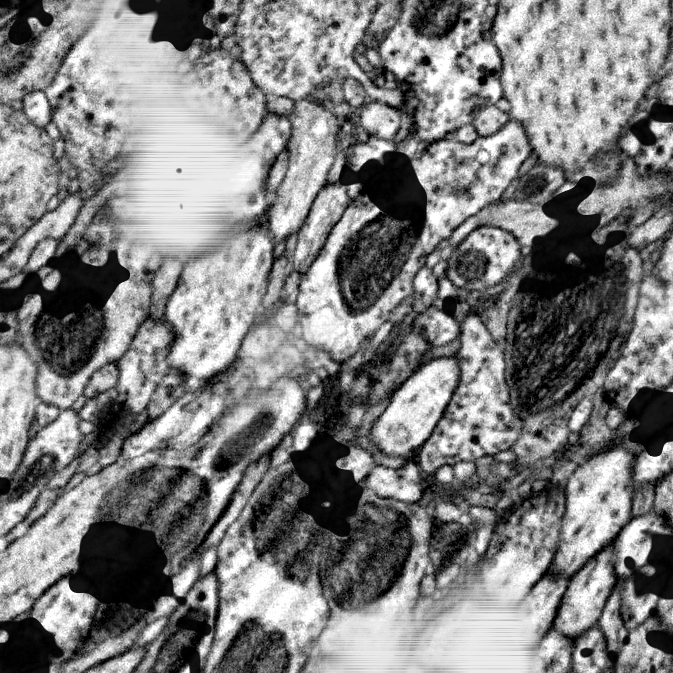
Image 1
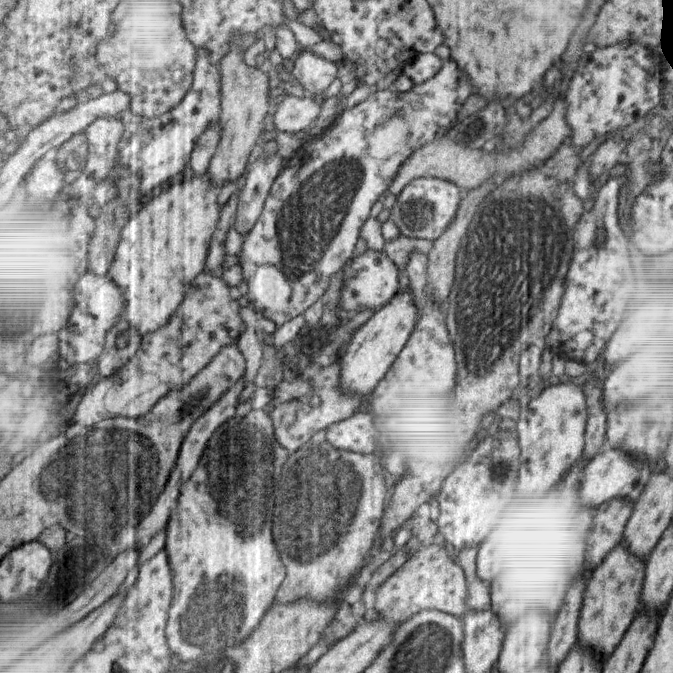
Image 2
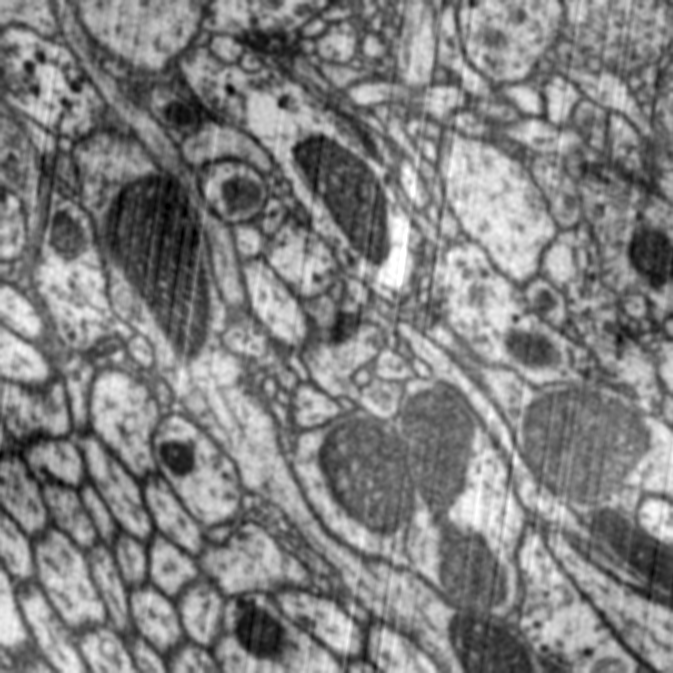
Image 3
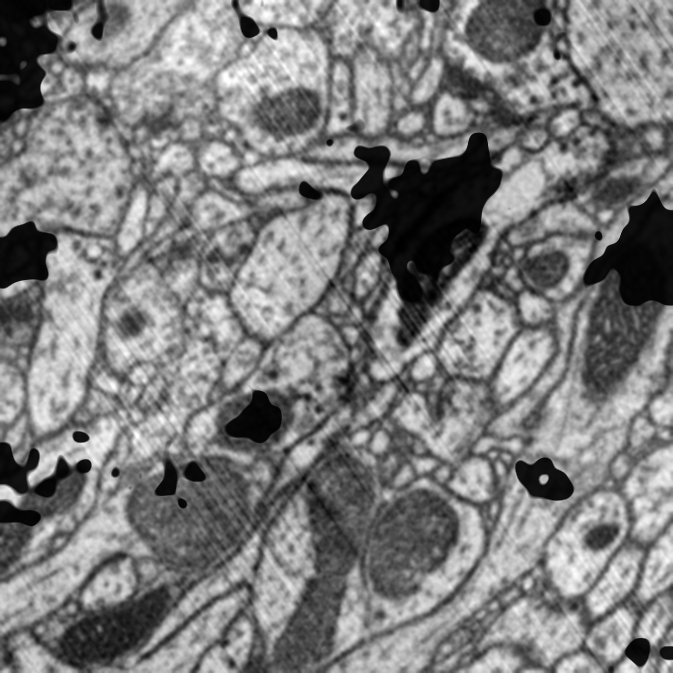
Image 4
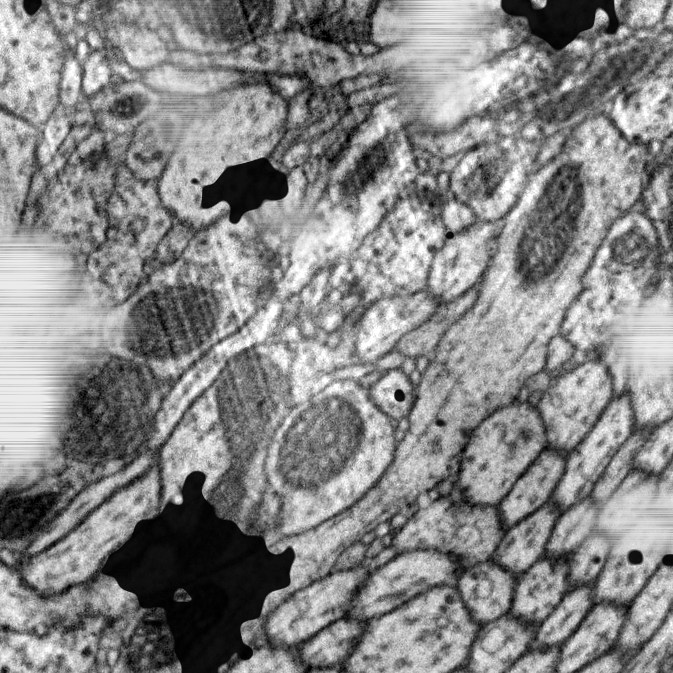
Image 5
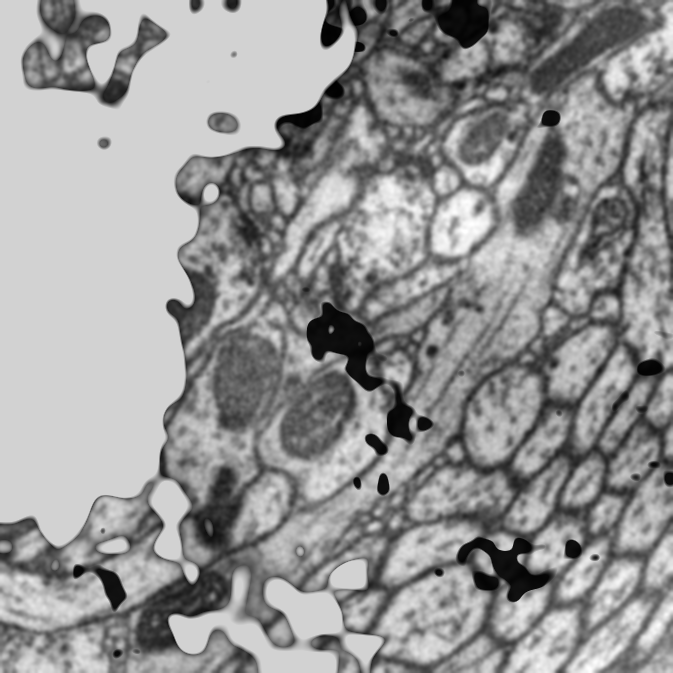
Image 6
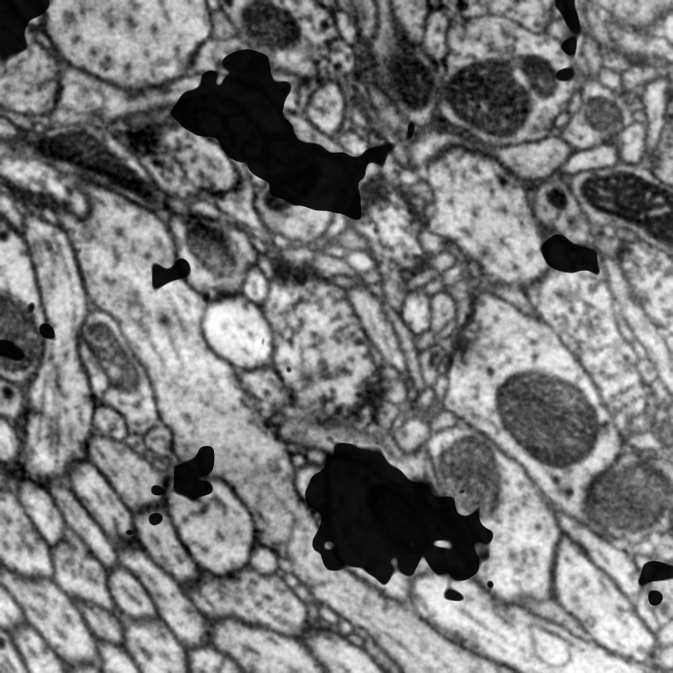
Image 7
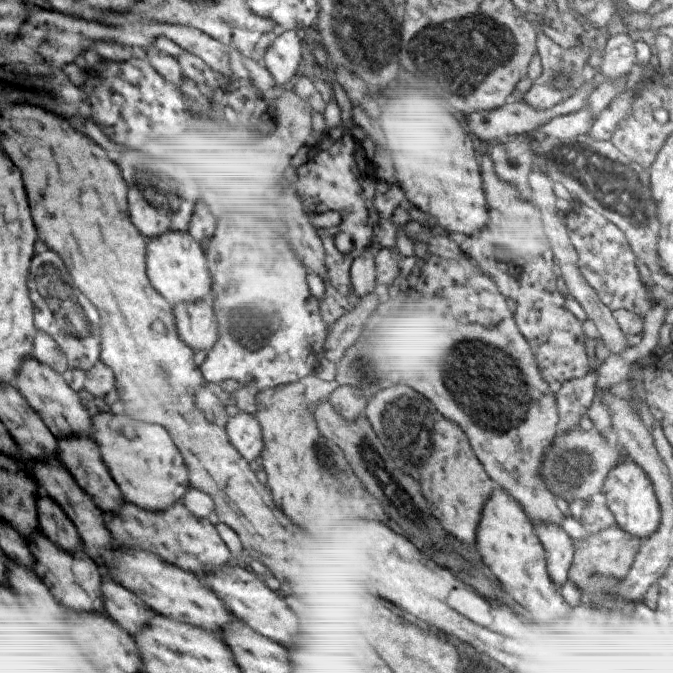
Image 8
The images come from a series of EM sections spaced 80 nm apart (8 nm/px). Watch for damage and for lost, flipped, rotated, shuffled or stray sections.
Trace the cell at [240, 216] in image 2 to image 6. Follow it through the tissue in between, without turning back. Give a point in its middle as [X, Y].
[285, 191]

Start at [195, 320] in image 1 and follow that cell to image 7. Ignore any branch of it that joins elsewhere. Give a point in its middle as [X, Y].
[477, 204]

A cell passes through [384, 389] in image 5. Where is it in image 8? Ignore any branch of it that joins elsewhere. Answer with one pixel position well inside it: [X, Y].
[244, 432]

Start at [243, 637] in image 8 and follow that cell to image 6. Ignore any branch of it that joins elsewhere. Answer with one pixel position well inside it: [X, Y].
[352, 618]

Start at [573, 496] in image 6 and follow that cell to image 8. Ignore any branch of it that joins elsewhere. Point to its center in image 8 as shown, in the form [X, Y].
[53, 522]

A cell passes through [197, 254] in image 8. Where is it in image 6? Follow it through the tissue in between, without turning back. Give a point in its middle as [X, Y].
[462, 222]

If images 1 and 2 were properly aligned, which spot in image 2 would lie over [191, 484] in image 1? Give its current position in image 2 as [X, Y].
[142, 449]

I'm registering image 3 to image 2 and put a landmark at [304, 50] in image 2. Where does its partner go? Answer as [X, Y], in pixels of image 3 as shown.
[348, 26]

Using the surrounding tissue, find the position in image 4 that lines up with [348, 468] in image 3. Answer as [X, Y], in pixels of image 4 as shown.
[429, 545]

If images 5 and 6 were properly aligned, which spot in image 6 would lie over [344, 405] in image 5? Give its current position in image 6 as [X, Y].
[340, 385]

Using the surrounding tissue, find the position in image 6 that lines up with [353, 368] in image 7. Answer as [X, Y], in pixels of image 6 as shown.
[356, 256]

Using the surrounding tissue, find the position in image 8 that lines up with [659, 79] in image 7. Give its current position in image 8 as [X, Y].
[619, 50]

